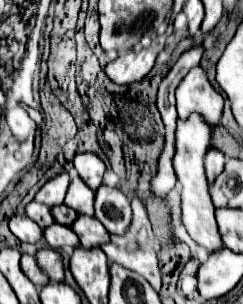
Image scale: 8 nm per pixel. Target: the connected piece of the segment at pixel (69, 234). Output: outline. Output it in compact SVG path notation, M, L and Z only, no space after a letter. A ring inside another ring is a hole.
M52 223L44 229L44 239L52 249L74 249L78 247L76 233L70 227L64 227L60 223Z

